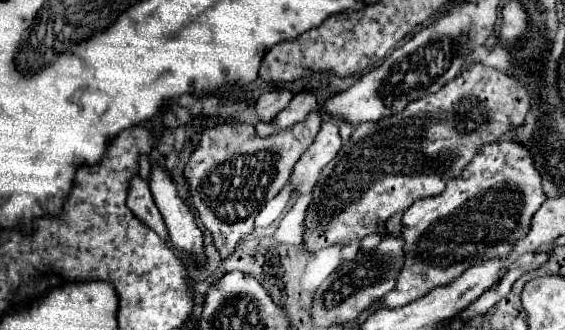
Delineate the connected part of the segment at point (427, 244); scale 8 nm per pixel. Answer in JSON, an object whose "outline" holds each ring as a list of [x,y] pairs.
{"outline":[[[510,139],[482,145],[478,153],[472,157],[472,161],[462,169],[462,175],[452,179],[440,195],[422,197],[404,211],[404,219],[402,219],[404,267],[396,279],[396,289],[390,291],[380,303],[390,309],[402,307],[426,295],[434,287],[452,283],[462,271],[466,271],[472,265],[478,265],[478,261],[482,259],[508,255],[512,243],[522,235],[526,235],[532,215],[540,209],[544,201],[546,195],[542,191],[542,179],[534,163],[530,161],[530,153],[522,145]]]}

